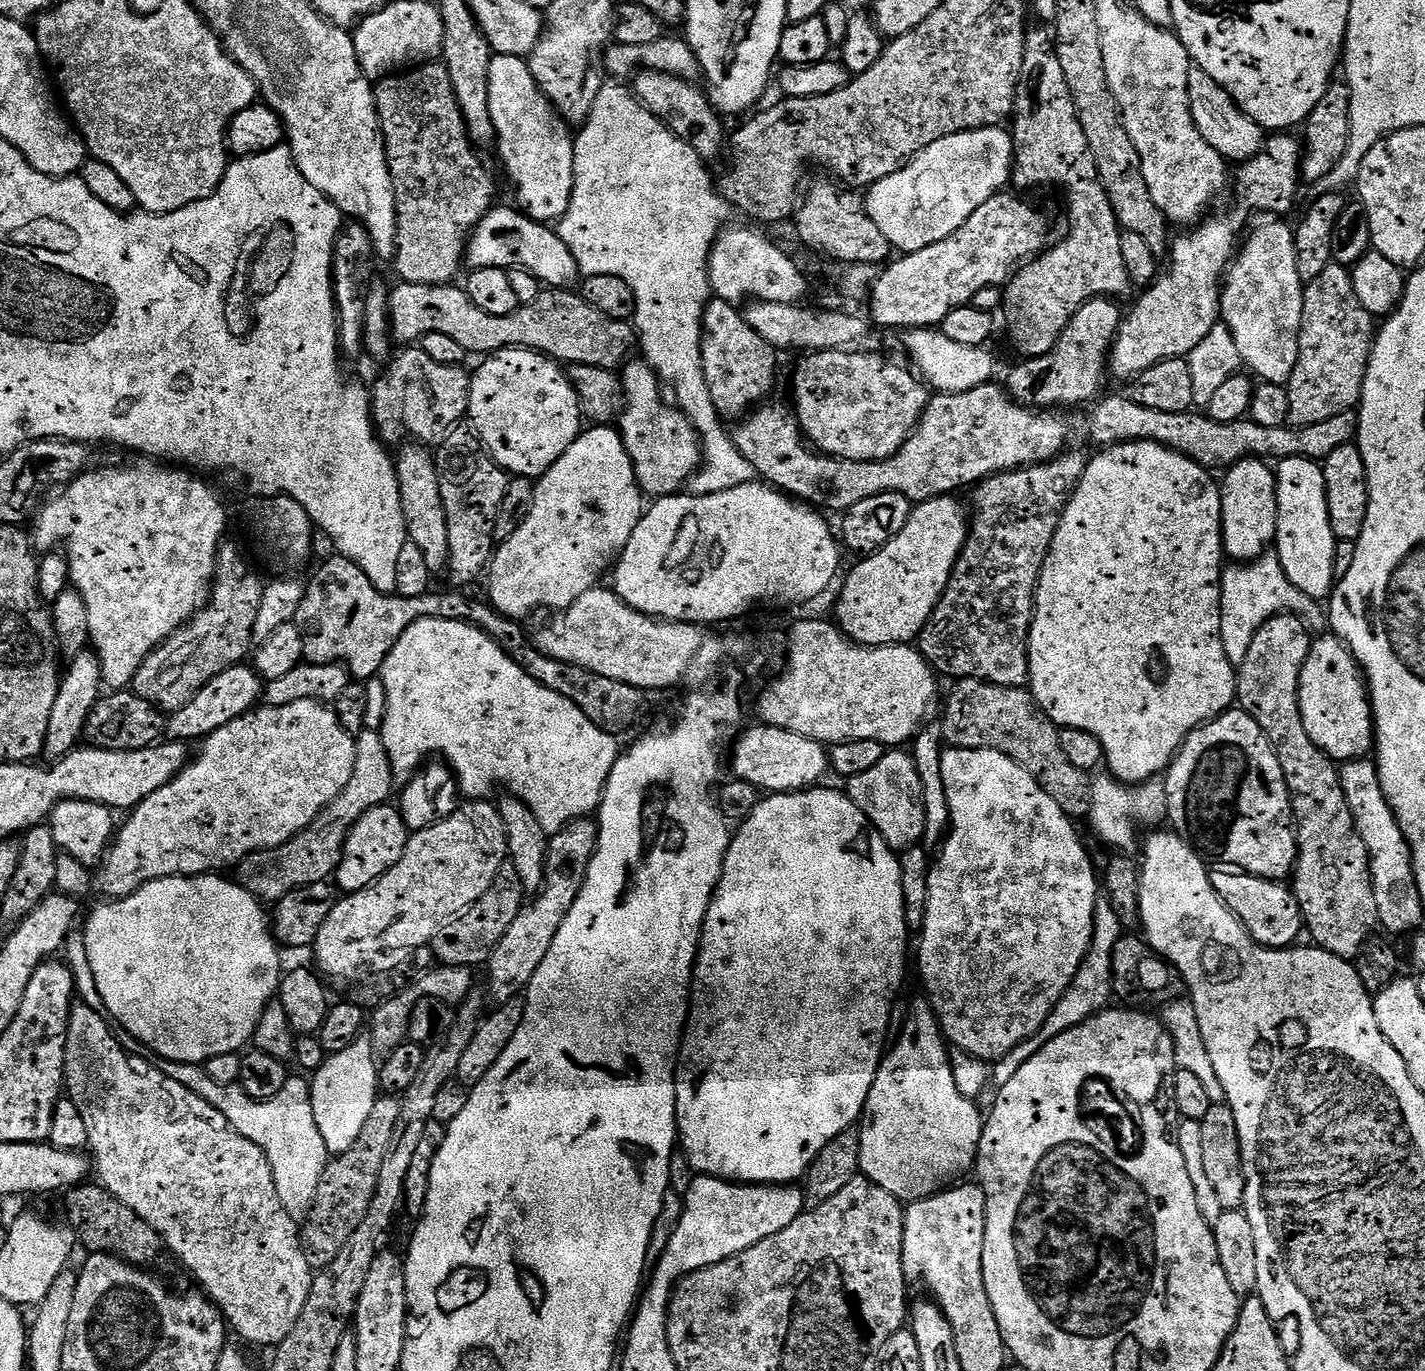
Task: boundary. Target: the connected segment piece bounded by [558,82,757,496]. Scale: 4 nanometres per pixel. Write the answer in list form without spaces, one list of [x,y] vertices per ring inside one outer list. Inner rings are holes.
[[[605,83],[598,98],[594,98],[587,122],[575,137],[574,190],[566,214],[558,221],[558,231],[585,277],[614,275],[622,278],[633,291],[636,299],[634,328],[639,333],[638,348],[644,351],[643,359],[659,376],[667,399],[683,412],[700,436],[702,463],[688,481],[687,491],[693,496],[705,496],[734,490],[753,483],[757,474],[754,466],[742,458],[731,431],[724,429],[725,421],[718,414],[706,386],[702,362],[704,311],[713,295],[708,259],[717,236],[734,216],[734,209],[714,187],[713,176],[711,178],[704,169],[706,161],[620,84],[623,83]]]

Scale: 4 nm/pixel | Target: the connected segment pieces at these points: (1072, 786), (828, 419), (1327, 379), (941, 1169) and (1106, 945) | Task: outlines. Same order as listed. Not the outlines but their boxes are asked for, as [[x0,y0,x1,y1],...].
[[942,680,1092,818],[792,350,930,460],[1286,263,1374,428],[859,998,985,1202],[991,898,1122,1089]]

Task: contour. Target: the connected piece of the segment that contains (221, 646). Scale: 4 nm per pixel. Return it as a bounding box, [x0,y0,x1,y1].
[131,546,265,714]

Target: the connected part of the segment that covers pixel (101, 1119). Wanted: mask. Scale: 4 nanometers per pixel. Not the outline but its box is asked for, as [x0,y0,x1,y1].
[64,1002,314,1346]

